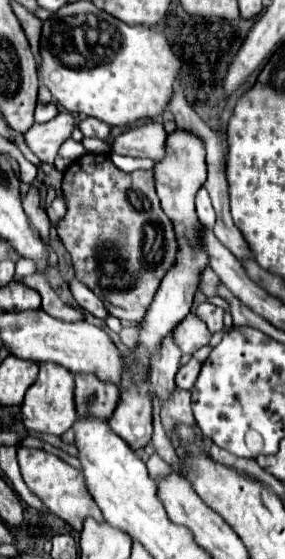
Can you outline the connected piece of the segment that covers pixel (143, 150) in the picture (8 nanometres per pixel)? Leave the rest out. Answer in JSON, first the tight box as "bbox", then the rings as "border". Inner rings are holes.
{"bbox":[112,121,166,161],"border":[[[146,121],[142,125],[130,127],[112,141],[112,151],[132,157],[150,157],[154,161],[162,159],[166,141],[166,131],[158,121]]]}

